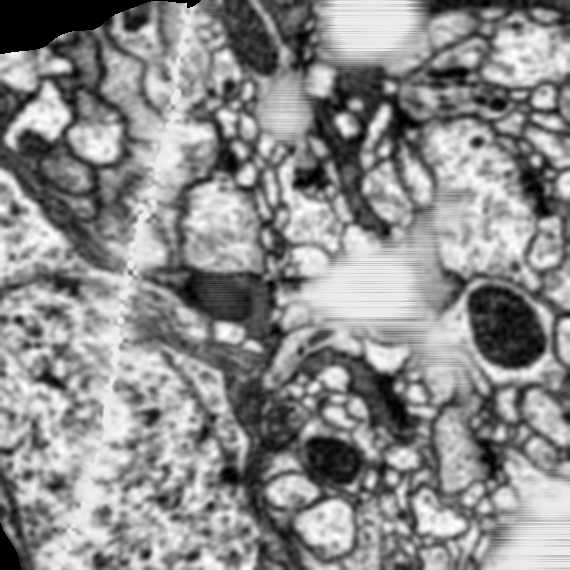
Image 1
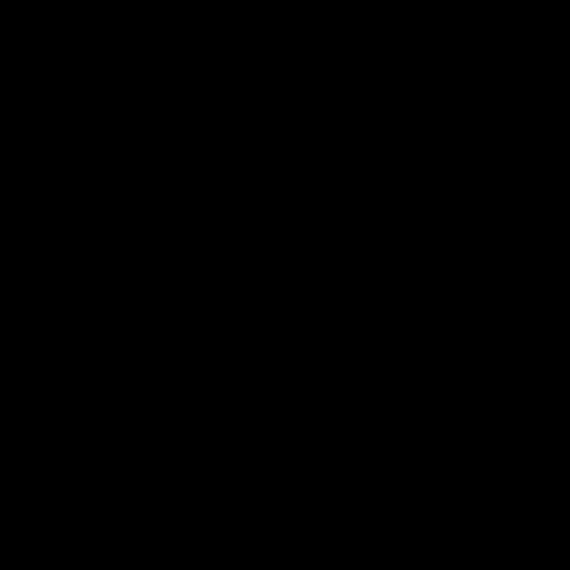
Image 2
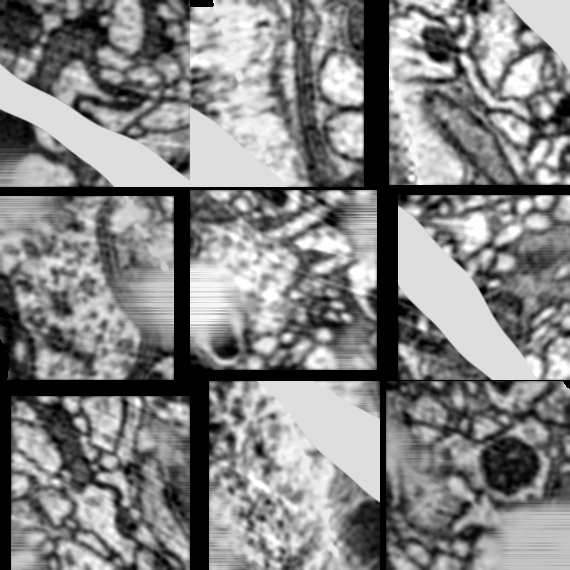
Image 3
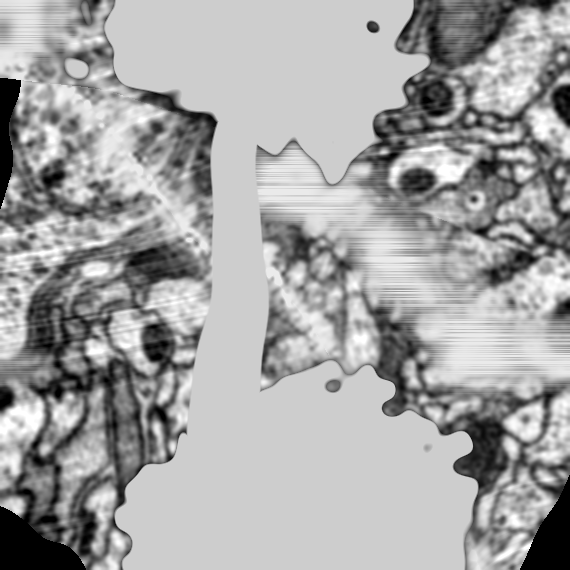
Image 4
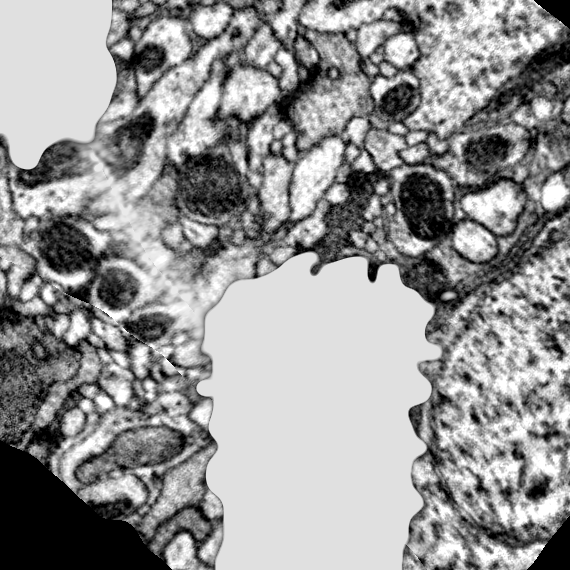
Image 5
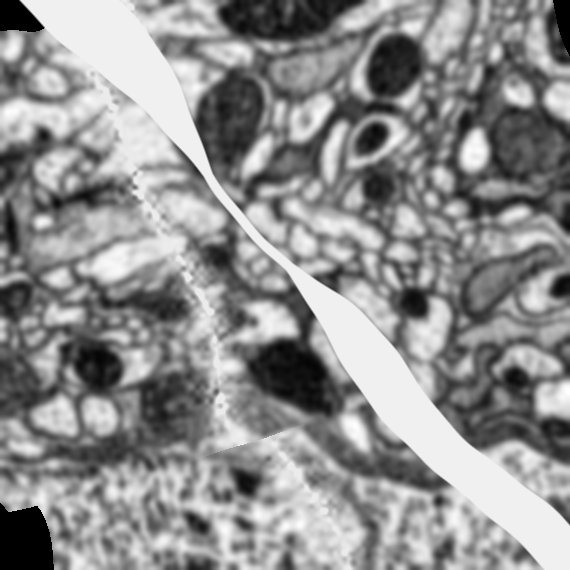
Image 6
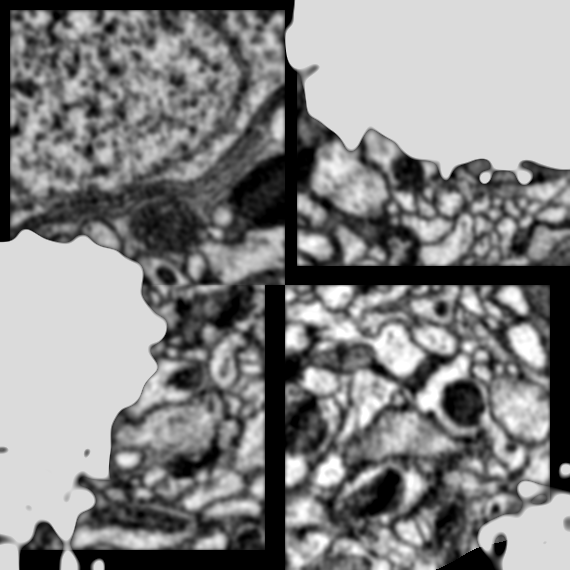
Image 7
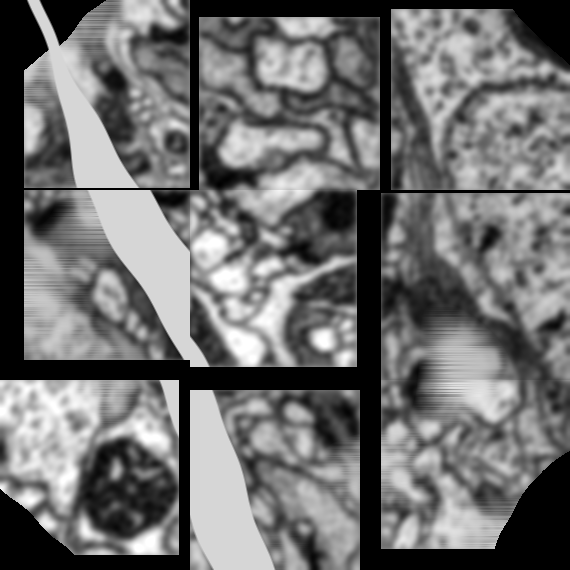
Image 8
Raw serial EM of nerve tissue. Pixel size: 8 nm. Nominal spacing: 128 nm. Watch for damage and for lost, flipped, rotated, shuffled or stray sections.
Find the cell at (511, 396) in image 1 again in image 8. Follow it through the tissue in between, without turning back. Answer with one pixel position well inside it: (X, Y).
(260, 510)

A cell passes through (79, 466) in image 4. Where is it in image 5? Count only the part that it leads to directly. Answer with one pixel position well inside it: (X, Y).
(183, 486)

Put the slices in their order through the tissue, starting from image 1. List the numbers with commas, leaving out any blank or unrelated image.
1, 8, 5, 6, 7, 3, 4

